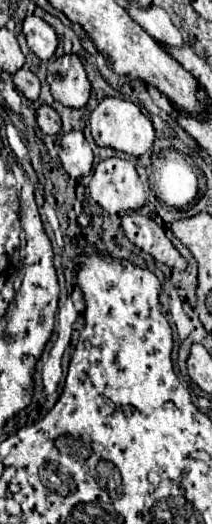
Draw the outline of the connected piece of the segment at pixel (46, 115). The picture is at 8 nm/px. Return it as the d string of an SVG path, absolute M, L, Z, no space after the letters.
M41 105L37 109L37 125L43 133L47 135L57 135L61 131L61 117L57 115L57 111L49 105Z

